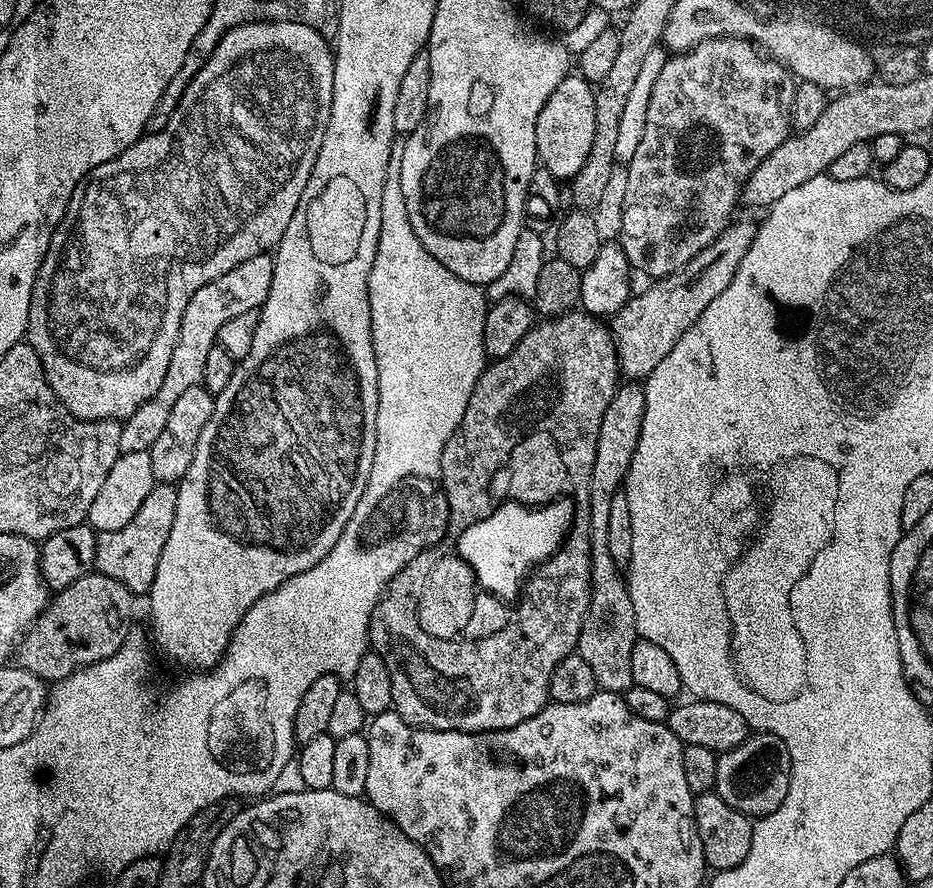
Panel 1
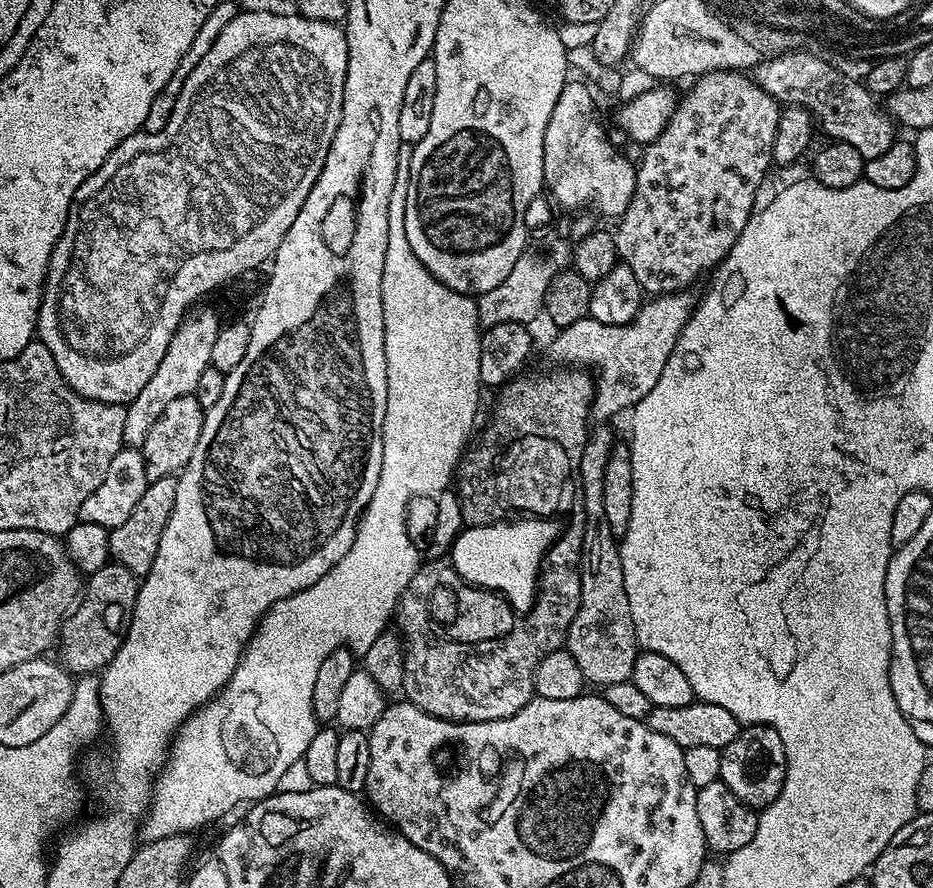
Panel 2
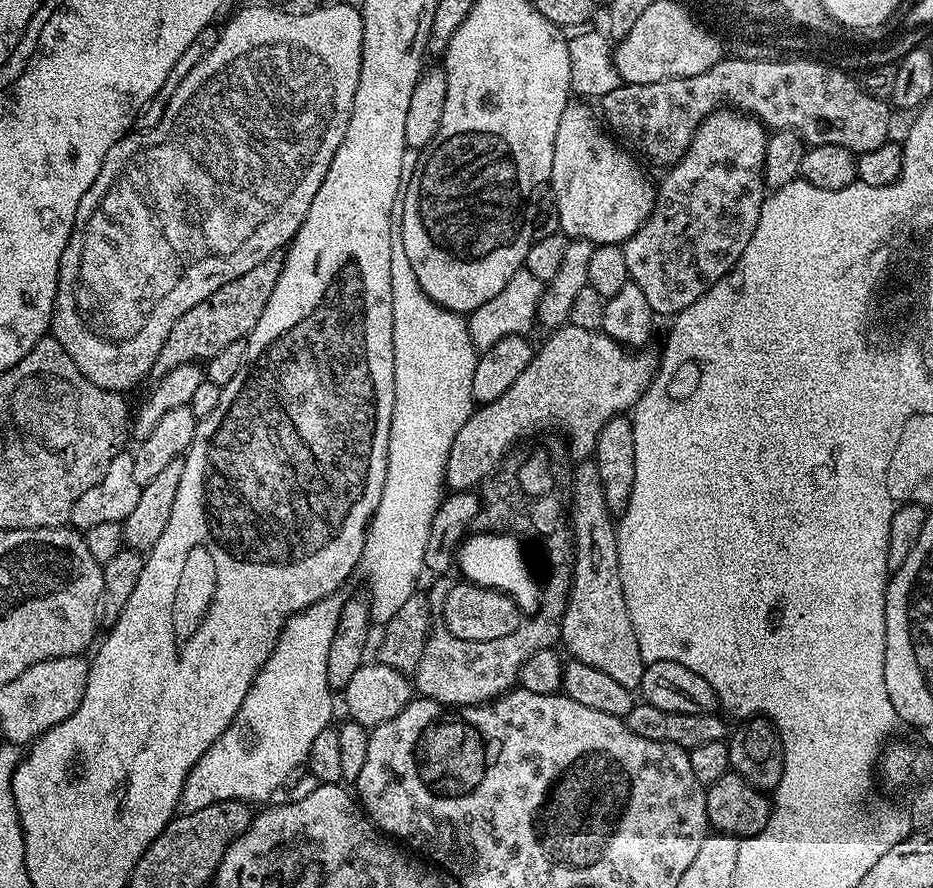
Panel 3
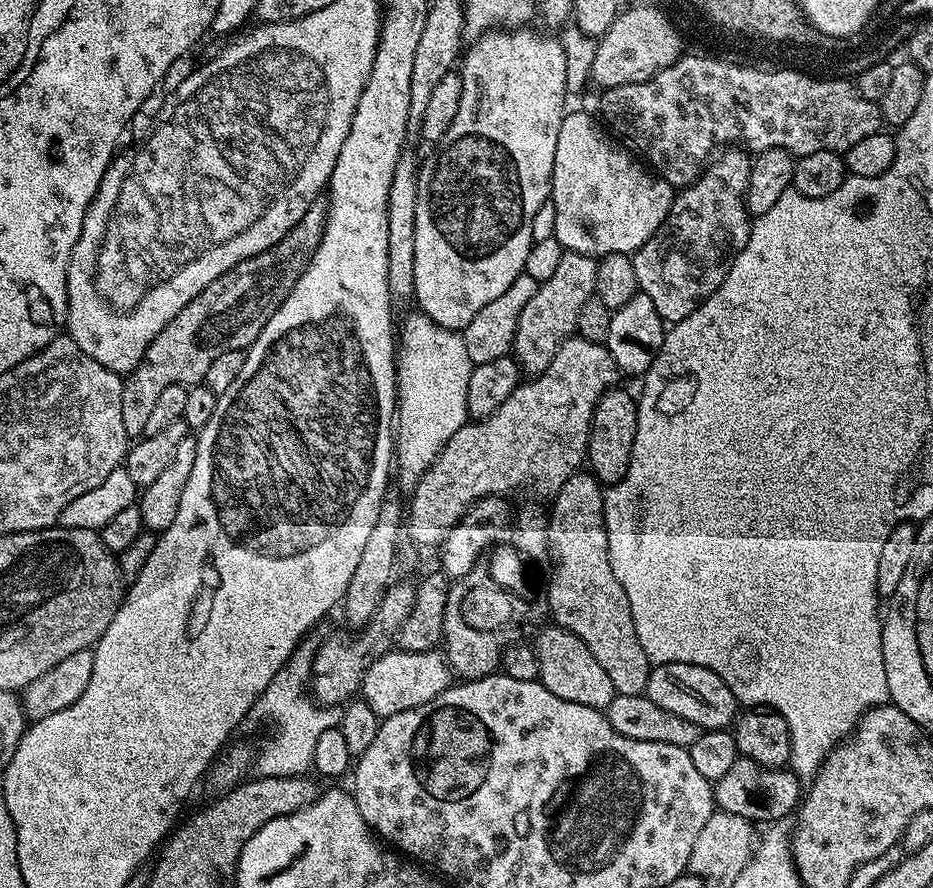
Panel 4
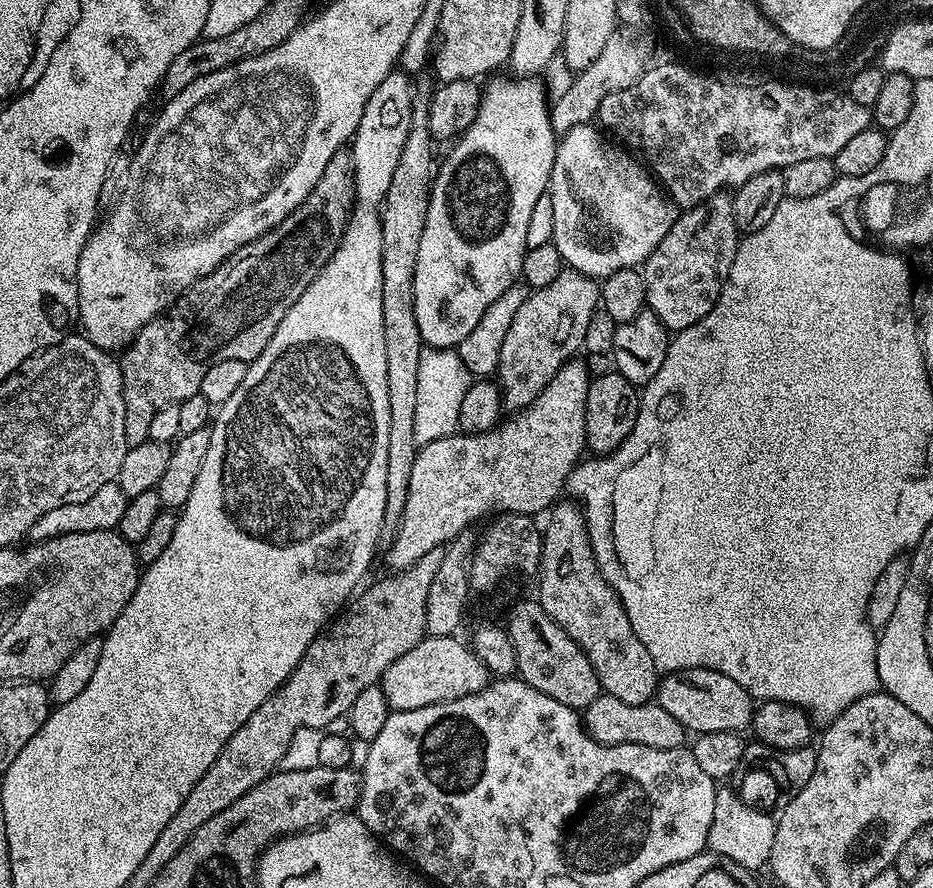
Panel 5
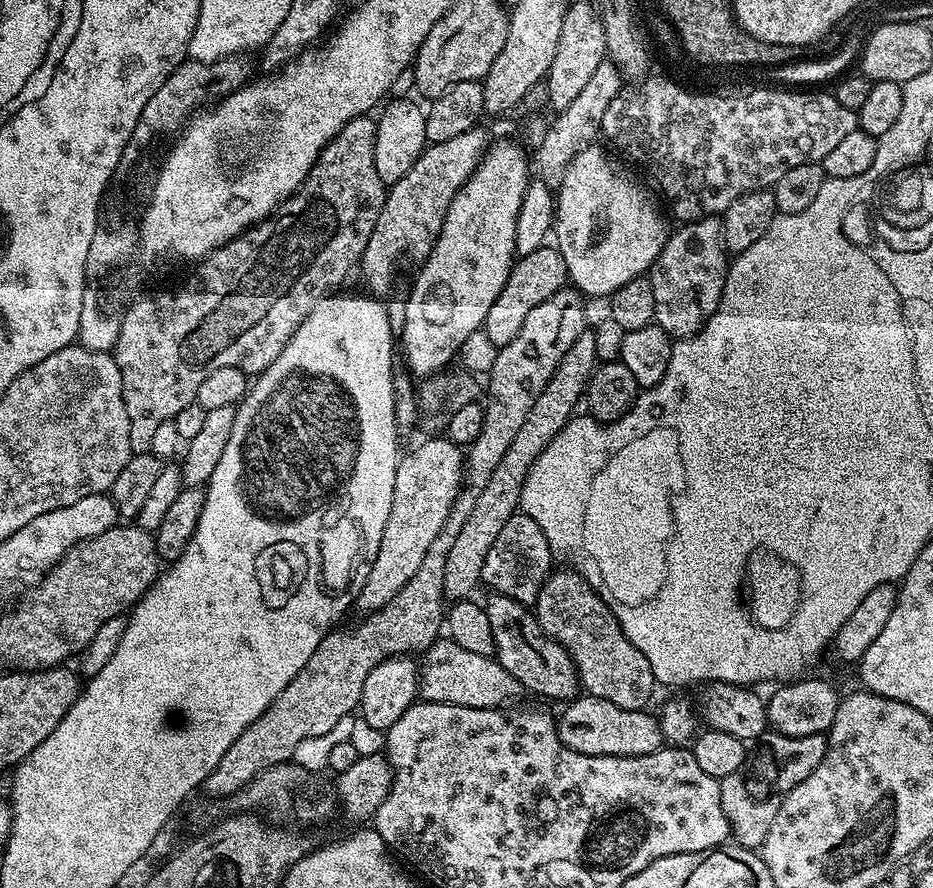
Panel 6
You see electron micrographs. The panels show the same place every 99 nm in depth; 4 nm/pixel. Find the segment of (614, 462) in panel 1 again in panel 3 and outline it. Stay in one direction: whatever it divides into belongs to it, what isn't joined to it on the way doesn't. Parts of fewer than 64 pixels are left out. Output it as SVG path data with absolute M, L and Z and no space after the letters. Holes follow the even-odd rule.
M595 459L581 460L575 467L570 472L572 500L570 496L567 509L574 555L572 589L560 631L563 651L568 651L571 659L594 666L594 670L602 670L602 674L610 674L610 678L621 686L636 690L646 665L638 650L638 638L634 638L630 610L626 610L626 598L622 594L614 516L606 506L606 494L602 494L602 478L598 478Z

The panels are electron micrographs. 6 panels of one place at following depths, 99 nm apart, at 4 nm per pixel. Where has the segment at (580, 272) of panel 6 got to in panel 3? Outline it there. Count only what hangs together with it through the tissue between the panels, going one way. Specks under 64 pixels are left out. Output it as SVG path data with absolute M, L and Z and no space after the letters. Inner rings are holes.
M569 102L566 110L562 110L562 119L558 122L558 134L554 134L554 162L550 189L552 188L552 196L556 199L554 201L556 213L560 215L560 232L573 240L588 240L595 246L623 245L625 240L629 240L647 222L656 204L657 185L653 181L652 184L648 181L647 174L640 169L641 161L631 151L621 147L605 131L597 113L593 109L592 113L587 108L587 103L578 103L582 104Z

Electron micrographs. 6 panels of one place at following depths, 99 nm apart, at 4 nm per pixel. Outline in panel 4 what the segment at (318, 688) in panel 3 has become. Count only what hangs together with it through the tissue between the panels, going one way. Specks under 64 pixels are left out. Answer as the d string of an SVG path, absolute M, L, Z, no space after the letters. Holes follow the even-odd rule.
M312 638L301 639L300 644L278 674L266 686L266 690L258 697L252 707L250 716L254 721L269 720L276 724L276 733L272 736L272 744L276 748L264 748L254 756L254 768L263 776L299 776L312 768L314 746L318 737L325 730L337 727L340 722L341 709L336 706L318 706L310 695L306 685L312 678L312 663L316 657L317 641Z

